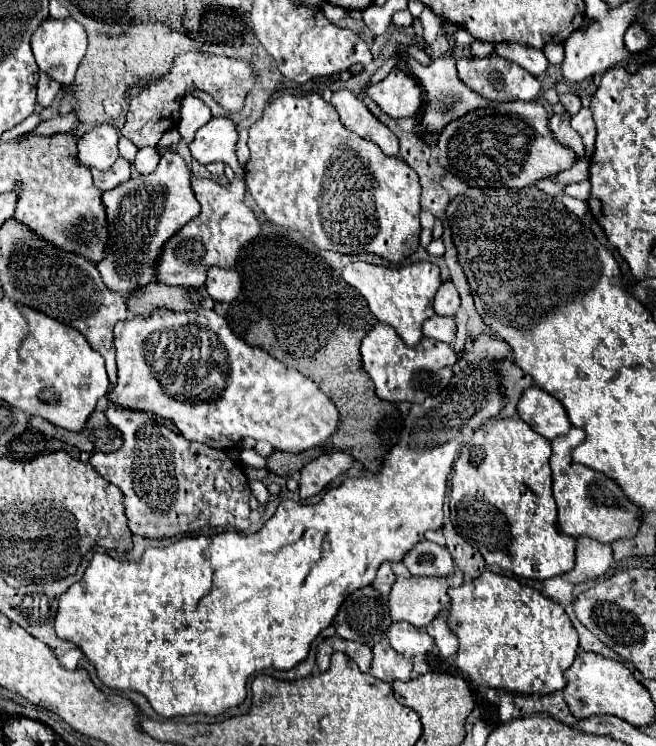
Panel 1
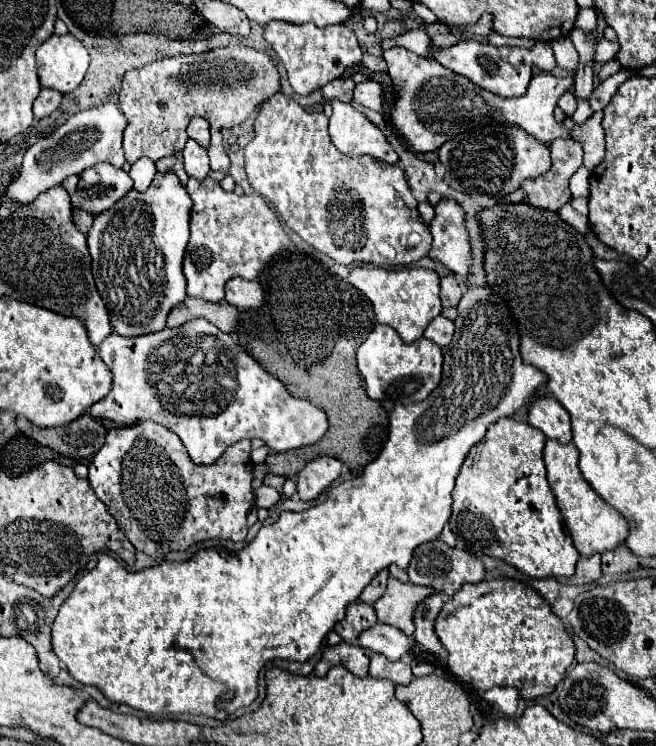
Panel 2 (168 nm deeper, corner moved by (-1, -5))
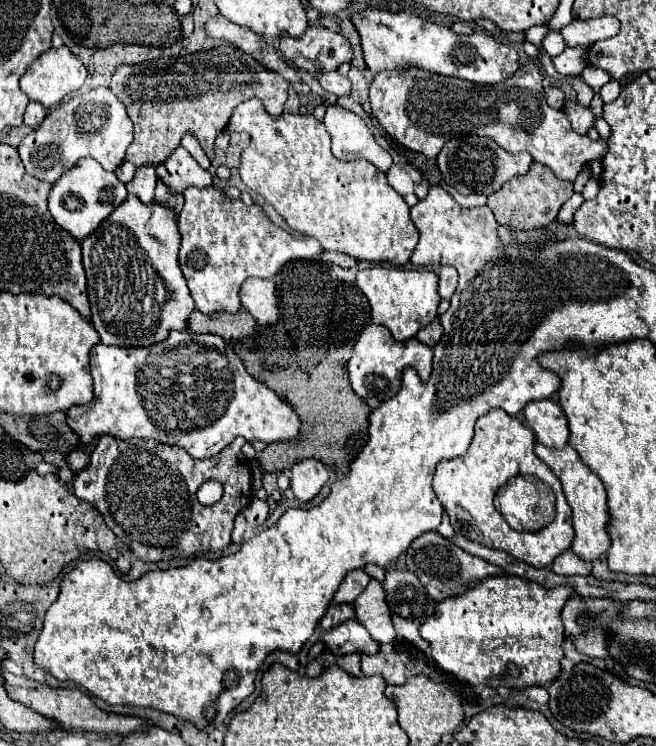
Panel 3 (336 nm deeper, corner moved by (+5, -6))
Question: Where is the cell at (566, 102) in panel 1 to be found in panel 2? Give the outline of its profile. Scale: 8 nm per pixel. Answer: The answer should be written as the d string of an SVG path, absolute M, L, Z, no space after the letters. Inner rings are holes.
M567 91L565 95L561 95L561 99L557 101L557 105L559 105L567 115L573 115L573 113L575 113L575 107L577 107L575 95L573 95L571 91Z

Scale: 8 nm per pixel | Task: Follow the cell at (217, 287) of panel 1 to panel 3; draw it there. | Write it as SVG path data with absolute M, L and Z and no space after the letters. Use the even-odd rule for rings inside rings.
M261 278L245 280L239 290L239 298L241 298L241 306L251 316L255 316L259 324L275 324L279 310L277 310L273 280L261 280Z

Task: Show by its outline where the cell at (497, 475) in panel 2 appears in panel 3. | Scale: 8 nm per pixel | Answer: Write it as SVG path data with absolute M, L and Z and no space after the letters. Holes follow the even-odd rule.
M497 408L489 410L475 424L475 436L467 454L455 460L441 462L437 466L437 472L433 478L433 492L435 496L439 496L439 502L449 514L451 526L455 528L457 536L465 536L487 548L503 550L511 554L515 560L521 560L529 566L549 568L561 552L571 548L571 542L573 542L571 508L563 496L559 480L549 472L547 464L543 464L535 456L533 446L535 446L535 434L529 428L525 428L519 420L515 420L503 410L497 410ZM517 476L535 476L543 480L553 490L553 494L557 494L555 520L537 532L513 530L503 520L501 512L493 506L493 494L497 494L501 486L505 486L511 478L517 478Z

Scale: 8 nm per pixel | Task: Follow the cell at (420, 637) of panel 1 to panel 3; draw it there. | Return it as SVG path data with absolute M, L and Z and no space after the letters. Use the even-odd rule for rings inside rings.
M347 620L337 628L333 628L331 632L323 632L321 640L337 656L345 656L353 652L379 654L379 642L373 640L367 628L363 628L363 624L359 624L357 620Z

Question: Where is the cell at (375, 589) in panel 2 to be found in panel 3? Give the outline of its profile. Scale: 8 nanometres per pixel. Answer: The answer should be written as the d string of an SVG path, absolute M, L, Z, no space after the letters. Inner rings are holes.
M355 570L355 572L349 572L343 580L343 584L339 586L339 590L335 592L335 602L345 602L345 604L353 604L355 598L363 592L363 588L367 588L369 584L369 576L363 572L363 570Z

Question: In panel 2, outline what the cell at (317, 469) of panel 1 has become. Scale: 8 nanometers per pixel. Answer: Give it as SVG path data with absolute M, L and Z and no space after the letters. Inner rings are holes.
M317 457L301 469L297 493L303 501L313 501L341 475L341 461L333 457Z

